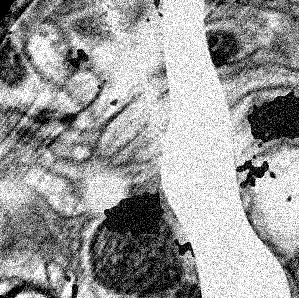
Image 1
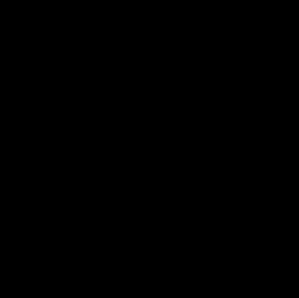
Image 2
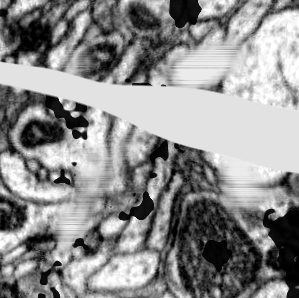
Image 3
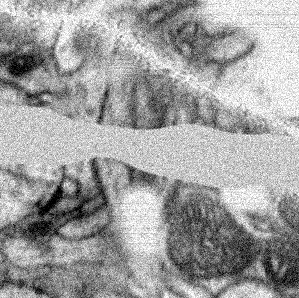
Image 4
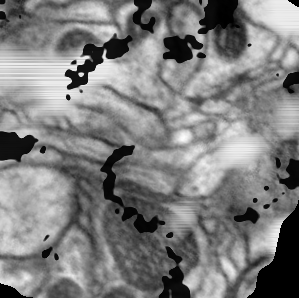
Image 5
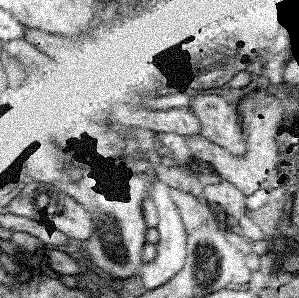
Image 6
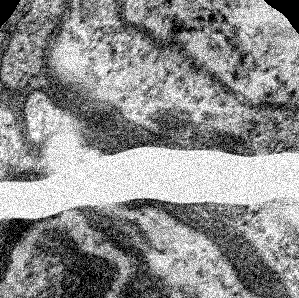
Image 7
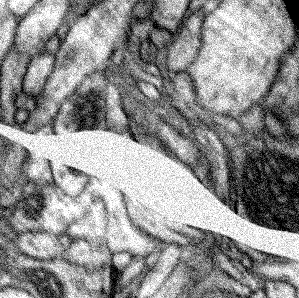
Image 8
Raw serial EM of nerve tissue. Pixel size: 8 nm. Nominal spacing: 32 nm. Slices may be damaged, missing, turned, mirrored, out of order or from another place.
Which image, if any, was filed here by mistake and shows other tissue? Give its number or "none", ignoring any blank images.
7

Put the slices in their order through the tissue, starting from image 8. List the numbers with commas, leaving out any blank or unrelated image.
8, 4, 1, 5, 3, 6

